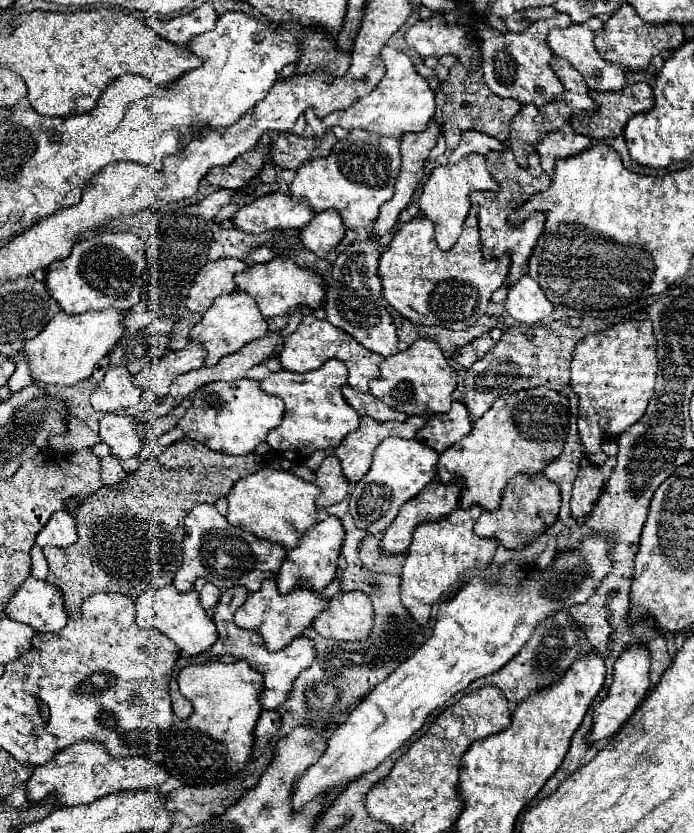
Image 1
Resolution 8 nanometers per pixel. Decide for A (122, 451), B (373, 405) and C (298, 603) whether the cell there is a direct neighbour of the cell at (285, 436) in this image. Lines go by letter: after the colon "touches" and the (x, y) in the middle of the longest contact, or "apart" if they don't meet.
A: apart
B: touches (348, 402)
C: apart

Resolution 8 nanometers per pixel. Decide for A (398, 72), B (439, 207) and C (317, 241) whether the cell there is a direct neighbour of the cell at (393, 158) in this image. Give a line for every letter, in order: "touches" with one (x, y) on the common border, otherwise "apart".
A: touches (374, 132)
B: apart
C: touches (338, 212)

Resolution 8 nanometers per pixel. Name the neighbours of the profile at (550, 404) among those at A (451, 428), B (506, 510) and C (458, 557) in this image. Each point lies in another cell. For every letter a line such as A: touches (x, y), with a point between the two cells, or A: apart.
A: touches (460, 439)
B: touches (506, 484)
C: touches (470, 506)

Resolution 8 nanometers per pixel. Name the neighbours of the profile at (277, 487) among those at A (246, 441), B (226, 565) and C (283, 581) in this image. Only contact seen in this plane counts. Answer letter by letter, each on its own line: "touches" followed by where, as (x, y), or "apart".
A: apart
B: touches (254, 534)
C: touches (301, 536)

